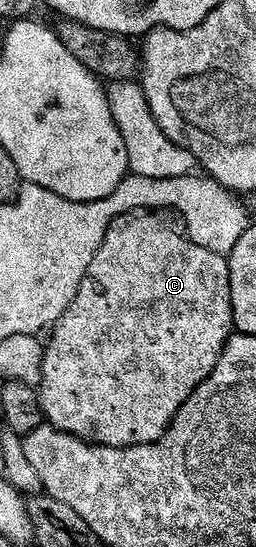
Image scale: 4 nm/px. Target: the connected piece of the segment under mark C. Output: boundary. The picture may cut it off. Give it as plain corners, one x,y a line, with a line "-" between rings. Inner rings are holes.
123,216
115,218
110,223
104,244
95,253
86,277
82,279
82,287
74,297
74,303
53,327
54,339
46,346
46,360
40,383
42,413
45,421
53,429
64,434
72,434
76,438
85,438
87,442
119,448
153,444
162,437
174,415
182,409
186,399
190,397
192,393
190,382
201,384
206,381
208,372
217,366
219,357
226,349
226,344
230,341
232,331
235,329
234,309
230,307
229,261
223,255
214,254
193,240
185,242
180,235
157,226
150,218
138,218
135,222
132,219
133,217

